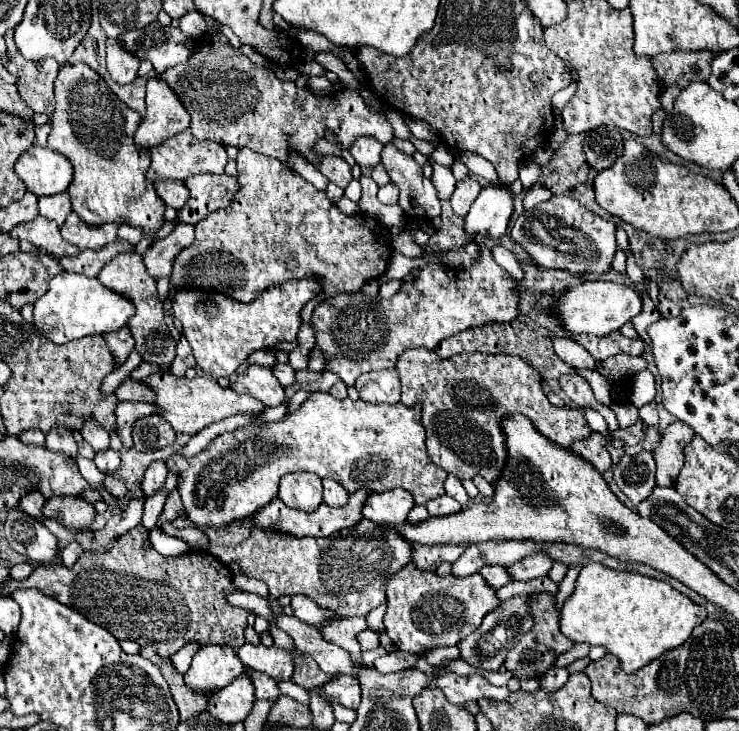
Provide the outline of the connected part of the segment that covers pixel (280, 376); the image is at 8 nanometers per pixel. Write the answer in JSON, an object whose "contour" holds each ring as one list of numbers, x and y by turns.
{"contour":[[276,365,274,369,272,369,272,373,274,373,274,377,278,379,278,383,282,385,282,387,288,387,288,385,292,385,294,383,294,369,290,367,290,365]]}

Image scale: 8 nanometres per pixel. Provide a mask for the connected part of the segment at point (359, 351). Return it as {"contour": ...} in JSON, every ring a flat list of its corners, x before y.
{"contour":[[482,247,482,257,478,265,462,271,462,269,450,269,442,265,428,265,422,269,422,273,412,279,404,281,398,289,398,293,390,299,378,299,378,297,368,297,362,295,360,291,356,295,336,295,330,297,328,303,322,303,314,309,312,315,312,325,316,329,316,345,324,351,326,355,326,369,332,373,340,375,340,379,352,387,356,377,368,371,378,371,378,369,392,369,398,361,398,357,412,347,426,347,434,349,442,339,458,335,466,329,480,327,490,321,512,321,518,317,518,285,514,279,494,261,490,249]]}

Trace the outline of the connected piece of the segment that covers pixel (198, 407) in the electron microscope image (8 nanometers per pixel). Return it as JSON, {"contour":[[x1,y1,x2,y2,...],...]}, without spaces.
{"contour":[[156,371,150,377,142,379,142,385,152,389,156,393,154,407,162,419,166,419,176,433,188,433,196,435,204,427,208,427,214,421,222,421,230,415,242,413,242,411,260,411,264,409,262,403,258,403,254,397,238,395,230,387,220,387,216,379,208,375,196,375,194,379,176,377,164,371]]}

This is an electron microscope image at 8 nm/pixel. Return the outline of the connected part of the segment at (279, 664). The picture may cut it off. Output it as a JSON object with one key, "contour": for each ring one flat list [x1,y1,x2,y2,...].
{"contour":[[244,643,236,653,246,667,254,671,262,671,276,681,288,681,290,675,294,673,292,657,284,649]]}

